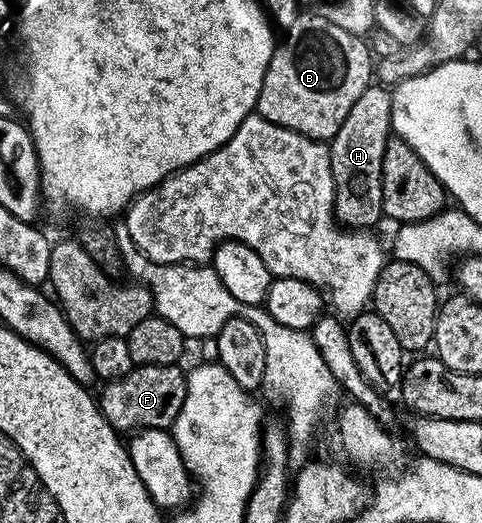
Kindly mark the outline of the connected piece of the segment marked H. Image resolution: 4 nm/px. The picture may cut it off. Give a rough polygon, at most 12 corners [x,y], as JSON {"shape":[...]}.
{"shape":[[367,86],[329,143],[340,227],[384,221],[391,90]]}

